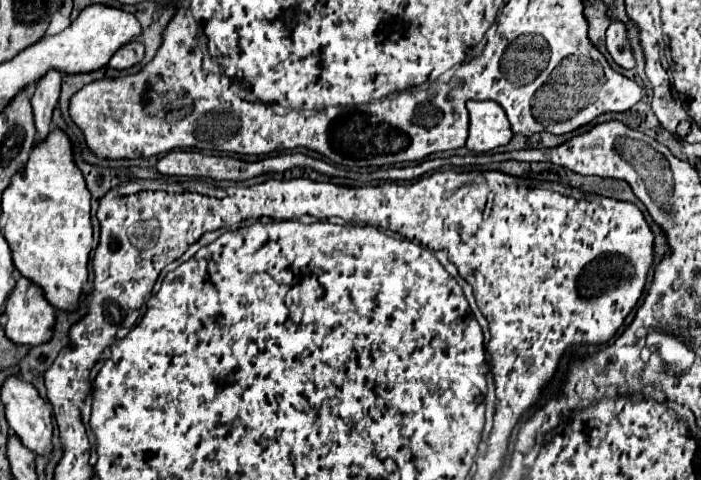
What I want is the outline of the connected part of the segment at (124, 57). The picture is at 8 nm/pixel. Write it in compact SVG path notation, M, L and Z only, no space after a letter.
M129 43L129 45L121 47L121 49L113 55L113 59L109 61L109 67L111 67L111 69L125 71L125 69L131 69L133 65L141 63L143 57L145 57L143 45L141 45L141 43Z

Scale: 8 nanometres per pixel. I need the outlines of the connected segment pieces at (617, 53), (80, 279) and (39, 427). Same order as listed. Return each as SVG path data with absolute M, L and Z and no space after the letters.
M613 21L607 29L607 39L605 39L605 47L611 55L611 59L623 67L623 69L633 69L635 67L635 59L627 41L627 31L625 25L621 21Z
M53 129L43 143L33 147L25 173L15 175L3 193L1 229L11 247L13 265L41 287L45 299L59 311L77 311L87 291L93 249L89 203L91 193L73 163L71 141L59 129Z
M9 377L1 389L1 401L5 405L5 415L11 431L19 441L33 453L45 455L53 451L53 413L51 407L39 397L37 389L31 383L25 383L21 377Z

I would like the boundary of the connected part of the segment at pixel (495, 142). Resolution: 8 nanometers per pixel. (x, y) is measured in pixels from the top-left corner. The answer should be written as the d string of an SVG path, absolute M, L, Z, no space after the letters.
M469 101L469 139L467 149L487 153L511 141L513 133L505 111L495 101Z

